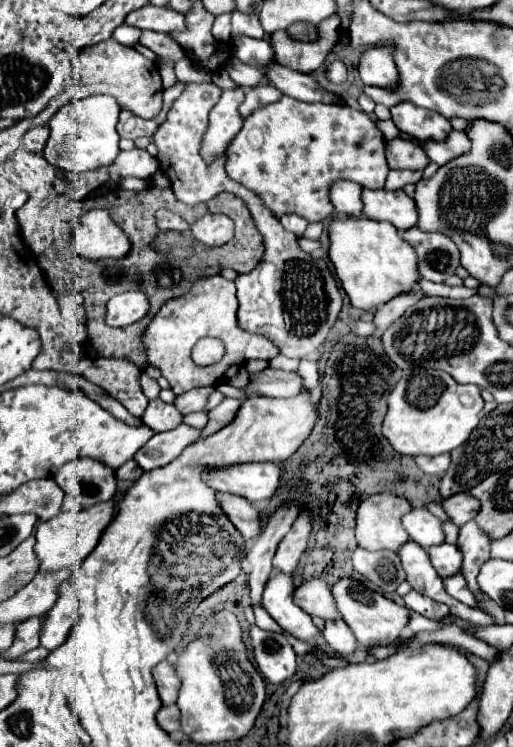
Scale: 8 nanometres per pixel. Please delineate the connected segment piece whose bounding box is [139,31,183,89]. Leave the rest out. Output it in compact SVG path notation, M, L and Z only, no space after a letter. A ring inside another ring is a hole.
M143 31L139 43L149 47L153 53L157 53L161 57L163 63L158 65L158 69L163 89L174 86L177 82L177 77L173 76L174 65L176 61L183 59L183 49L179 49L179 43L173 41L169 35L155 33L155 31Z

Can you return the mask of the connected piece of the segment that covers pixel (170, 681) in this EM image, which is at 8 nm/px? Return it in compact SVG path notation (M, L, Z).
M167 661L159 663L153 669L153 679L157 683L157 691L159 691L163 705L173 705L177 701L177 691L179 691L179 685L181 685L181 681L175 673L175 667L169 665Z

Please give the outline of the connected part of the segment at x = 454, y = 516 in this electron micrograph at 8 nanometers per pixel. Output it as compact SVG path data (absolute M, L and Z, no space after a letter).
M455 493L447 499L443 499L443 509L447 511L447 515L451 517L451 521L455 525L465 525L467 521L471 521L475 517L475 513L479 513L479 501L475 497L471 497L469 493Z

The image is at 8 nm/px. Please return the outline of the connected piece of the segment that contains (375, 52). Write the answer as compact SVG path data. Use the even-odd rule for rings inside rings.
M393 45L367 47L359 57L359 77L365 85L395 87L397 67L393 61Z

